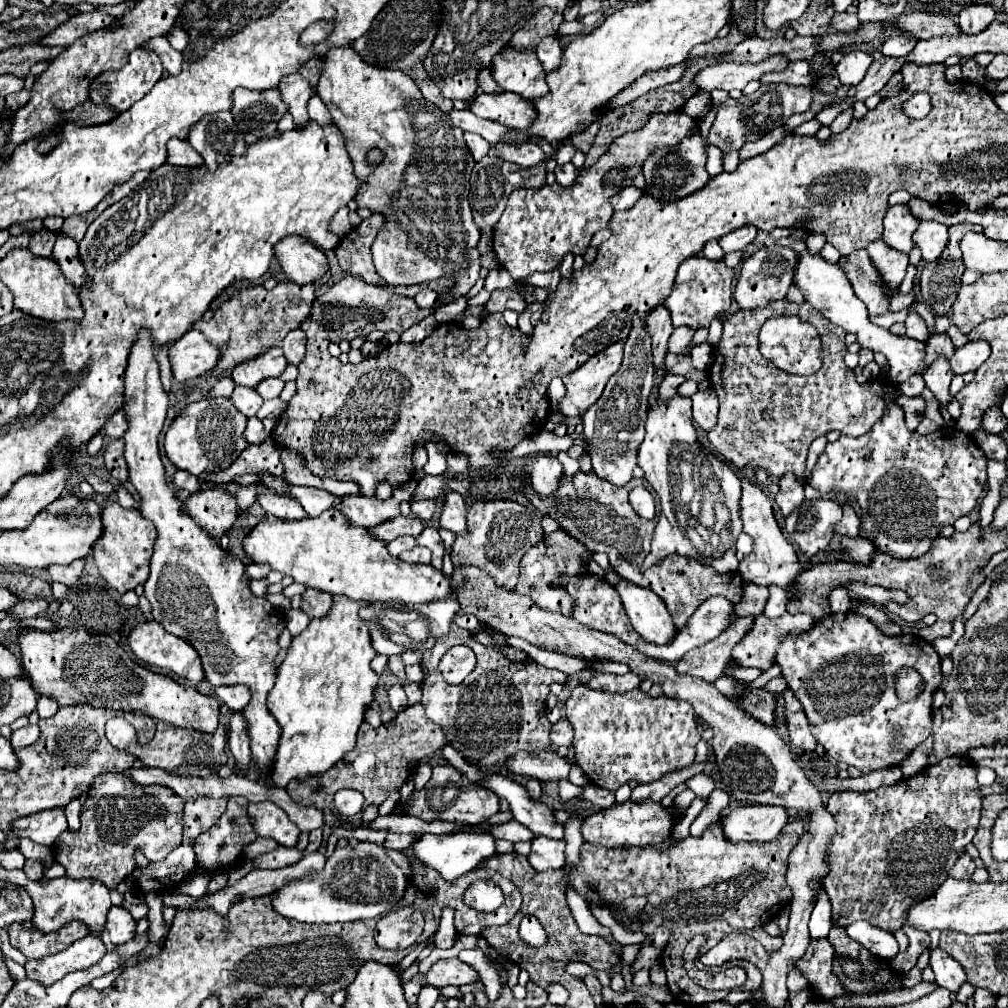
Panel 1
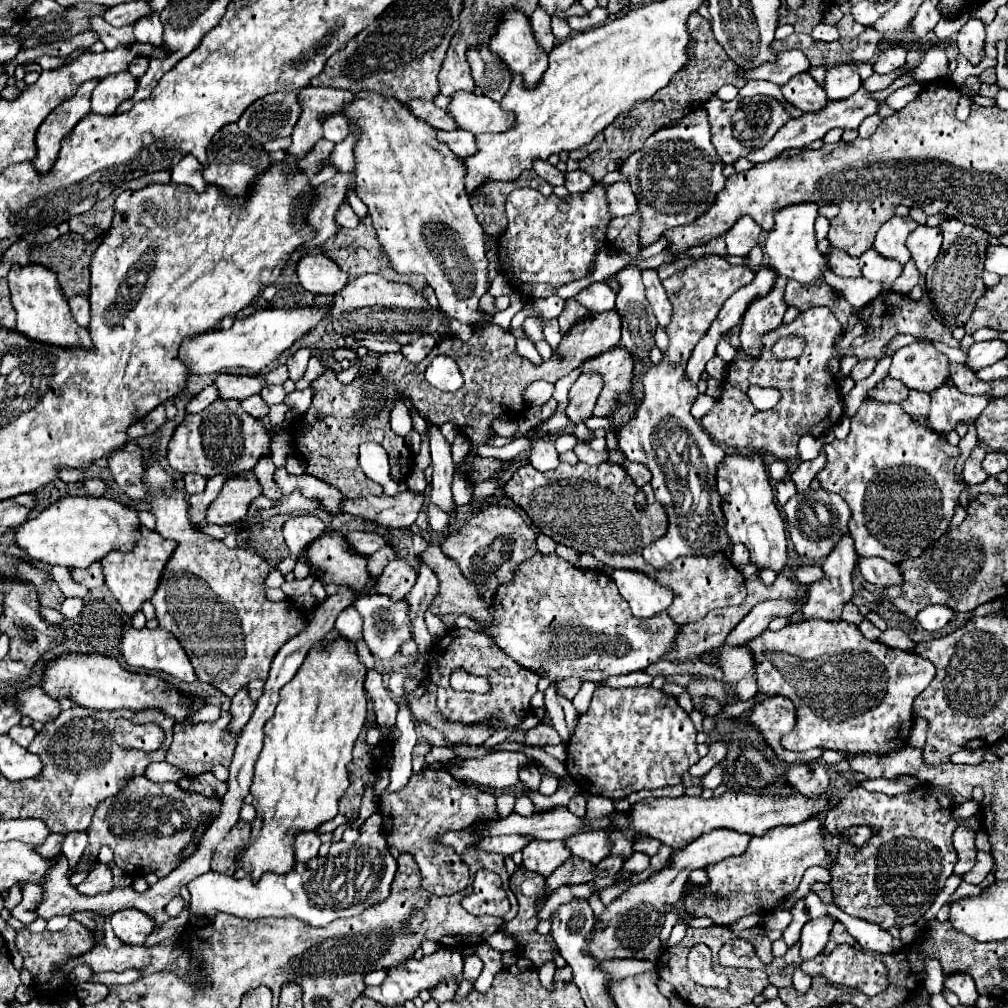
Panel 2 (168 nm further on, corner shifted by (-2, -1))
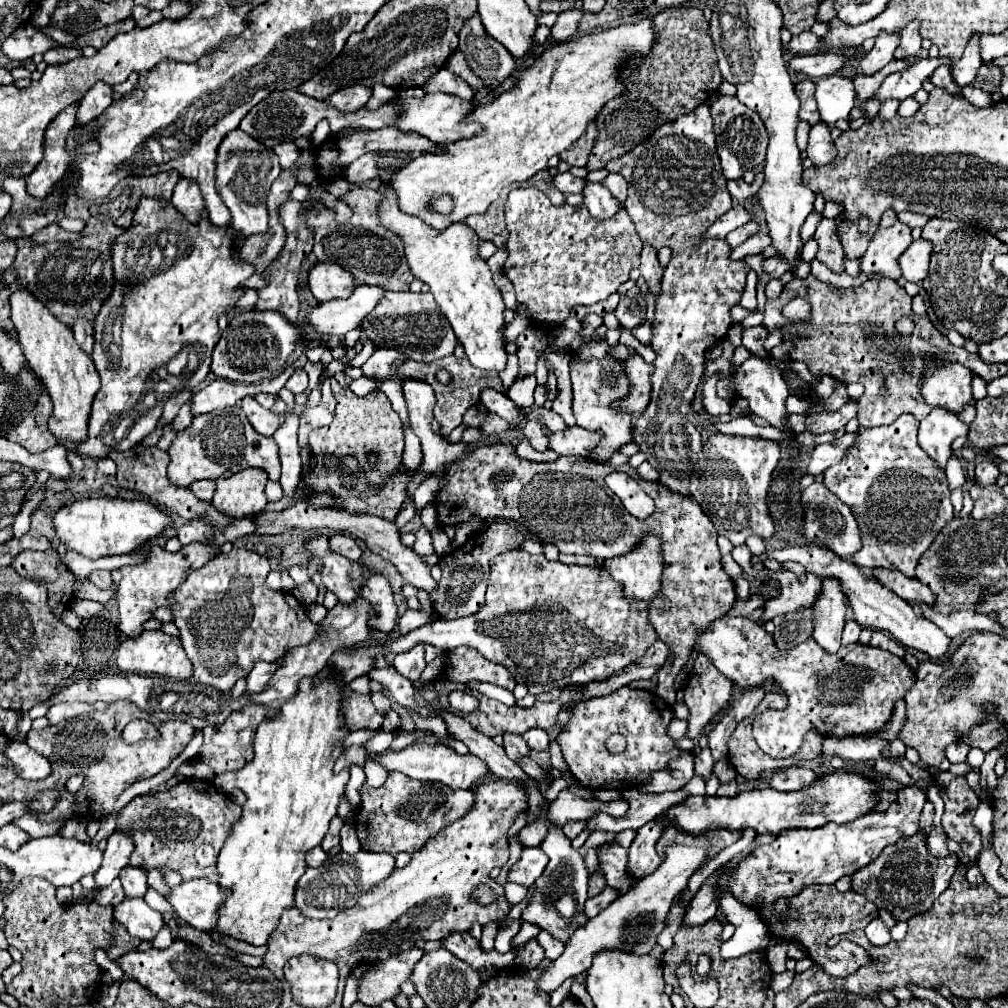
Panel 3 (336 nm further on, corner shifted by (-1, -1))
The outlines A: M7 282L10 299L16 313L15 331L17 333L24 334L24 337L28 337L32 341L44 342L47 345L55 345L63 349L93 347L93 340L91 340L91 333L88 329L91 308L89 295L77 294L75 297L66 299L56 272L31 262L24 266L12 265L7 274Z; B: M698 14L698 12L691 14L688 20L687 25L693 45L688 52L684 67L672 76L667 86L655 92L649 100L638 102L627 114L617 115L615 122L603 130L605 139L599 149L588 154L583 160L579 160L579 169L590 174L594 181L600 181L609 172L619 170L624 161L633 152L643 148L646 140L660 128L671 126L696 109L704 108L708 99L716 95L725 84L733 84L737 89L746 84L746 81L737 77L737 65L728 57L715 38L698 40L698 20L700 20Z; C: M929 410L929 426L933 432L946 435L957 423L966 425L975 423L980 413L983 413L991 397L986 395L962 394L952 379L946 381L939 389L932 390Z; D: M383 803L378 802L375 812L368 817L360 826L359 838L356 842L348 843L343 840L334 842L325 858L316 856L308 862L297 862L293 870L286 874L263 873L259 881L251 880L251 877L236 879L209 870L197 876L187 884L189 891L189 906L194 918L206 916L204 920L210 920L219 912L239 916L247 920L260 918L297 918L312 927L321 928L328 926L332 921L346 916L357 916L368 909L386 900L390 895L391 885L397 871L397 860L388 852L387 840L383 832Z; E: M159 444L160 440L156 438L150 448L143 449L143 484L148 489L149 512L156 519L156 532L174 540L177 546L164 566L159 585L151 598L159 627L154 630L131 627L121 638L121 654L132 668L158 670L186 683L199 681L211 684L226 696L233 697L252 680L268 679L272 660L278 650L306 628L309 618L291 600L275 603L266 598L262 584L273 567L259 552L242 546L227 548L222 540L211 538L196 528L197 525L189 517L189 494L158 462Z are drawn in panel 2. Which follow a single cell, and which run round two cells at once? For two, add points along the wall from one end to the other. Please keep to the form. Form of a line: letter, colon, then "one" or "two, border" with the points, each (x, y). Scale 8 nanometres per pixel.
A: two, border (69, 299), (68, 305), (73, 319), (79, 325), (87, 328)
B: one
C: one
D: one
E: two, border (158, 627), (166, 629), (179, 643), (189, 659), (198, 680)

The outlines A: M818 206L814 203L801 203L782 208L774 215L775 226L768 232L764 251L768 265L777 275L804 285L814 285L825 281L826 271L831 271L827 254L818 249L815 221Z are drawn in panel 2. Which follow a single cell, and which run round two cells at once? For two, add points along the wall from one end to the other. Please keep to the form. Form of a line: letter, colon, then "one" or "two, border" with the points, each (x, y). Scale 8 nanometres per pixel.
A: one

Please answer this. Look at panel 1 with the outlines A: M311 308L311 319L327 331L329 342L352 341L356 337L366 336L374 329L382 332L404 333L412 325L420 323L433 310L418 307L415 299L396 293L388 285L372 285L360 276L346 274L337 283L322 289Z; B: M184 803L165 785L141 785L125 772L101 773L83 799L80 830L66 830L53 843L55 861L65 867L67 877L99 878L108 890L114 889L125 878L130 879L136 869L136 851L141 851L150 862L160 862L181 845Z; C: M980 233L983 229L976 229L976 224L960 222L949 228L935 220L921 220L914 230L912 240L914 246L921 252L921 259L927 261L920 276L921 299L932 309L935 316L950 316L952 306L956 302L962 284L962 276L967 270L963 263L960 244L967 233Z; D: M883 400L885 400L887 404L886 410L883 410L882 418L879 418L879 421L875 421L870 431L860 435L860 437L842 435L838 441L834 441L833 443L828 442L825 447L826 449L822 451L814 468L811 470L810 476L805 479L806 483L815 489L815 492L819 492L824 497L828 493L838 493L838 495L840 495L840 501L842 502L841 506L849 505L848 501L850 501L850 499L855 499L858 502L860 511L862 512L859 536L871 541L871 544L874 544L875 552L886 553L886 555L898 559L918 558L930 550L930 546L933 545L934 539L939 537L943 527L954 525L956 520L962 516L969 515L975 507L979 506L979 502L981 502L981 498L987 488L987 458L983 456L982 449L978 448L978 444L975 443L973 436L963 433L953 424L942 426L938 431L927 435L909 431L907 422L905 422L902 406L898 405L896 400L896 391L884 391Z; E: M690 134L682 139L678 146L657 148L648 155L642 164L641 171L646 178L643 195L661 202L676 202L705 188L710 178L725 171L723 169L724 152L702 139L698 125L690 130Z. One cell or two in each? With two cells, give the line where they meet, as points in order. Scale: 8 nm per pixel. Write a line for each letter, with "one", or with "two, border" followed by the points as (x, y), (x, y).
A: one
B: one
C: two, border (948, 228), (945, 245), (938, 255), (928, 262)
D: one
E: two, border (709, 144), (705, 149), (707, 156), (705, 159), (705, 169), (711, 177)

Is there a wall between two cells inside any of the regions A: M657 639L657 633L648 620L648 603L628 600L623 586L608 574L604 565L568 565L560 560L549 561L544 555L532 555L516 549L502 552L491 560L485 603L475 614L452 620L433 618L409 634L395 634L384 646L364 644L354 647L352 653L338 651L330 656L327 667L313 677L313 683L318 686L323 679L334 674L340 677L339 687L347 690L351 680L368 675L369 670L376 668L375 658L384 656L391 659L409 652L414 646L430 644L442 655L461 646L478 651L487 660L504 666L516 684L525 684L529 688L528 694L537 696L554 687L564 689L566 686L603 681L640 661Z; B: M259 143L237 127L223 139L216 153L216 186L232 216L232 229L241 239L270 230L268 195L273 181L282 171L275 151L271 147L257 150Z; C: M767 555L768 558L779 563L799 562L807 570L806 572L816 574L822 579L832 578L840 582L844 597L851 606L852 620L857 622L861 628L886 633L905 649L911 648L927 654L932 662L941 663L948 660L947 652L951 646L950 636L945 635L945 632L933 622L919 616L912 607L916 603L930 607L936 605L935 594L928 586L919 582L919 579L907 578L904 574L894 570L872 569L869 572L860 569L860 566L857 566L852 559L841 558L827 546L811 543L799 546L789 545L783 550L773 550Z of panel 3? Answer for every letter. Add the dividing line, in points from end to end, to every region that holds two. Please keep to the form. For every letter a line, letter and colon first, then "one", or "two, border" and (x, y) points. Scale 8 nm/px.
A: one
B: one
C: two, border (870, 571), (884, 586), (887, 586), (912, 604)

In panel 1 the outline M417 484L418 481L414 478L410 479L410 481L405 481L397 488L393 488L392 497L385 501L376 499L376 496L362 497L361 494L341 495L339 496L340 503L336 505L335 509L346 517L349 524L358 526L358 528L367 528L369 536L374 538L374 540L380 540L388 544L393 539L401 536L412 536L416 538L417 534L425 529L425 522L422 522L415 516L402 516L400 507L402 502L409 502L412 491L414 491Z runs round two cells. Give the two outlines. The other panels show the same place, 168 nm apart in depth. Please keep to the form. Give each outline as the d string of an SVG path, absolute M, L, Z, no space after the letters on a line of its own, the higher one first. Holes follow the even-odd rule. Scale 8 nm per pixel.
M416 479L405 481L397 488L393 488L392 497L382 501L373 497L359 495L341 495L336 510L346 517L349 524L358 528L371 528L383 521L394 519L401 514L401 503L409 502L412 491L418 484Z
M400 514L399 517L394 517L394 519L381 522L380 525L367 528L367 531L374 540L380 540L388 544L393 539L401 536L416 538L417 534L425 529L425 526L425 522L415 516L402 516Z

